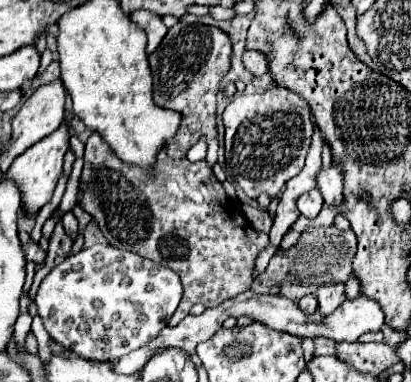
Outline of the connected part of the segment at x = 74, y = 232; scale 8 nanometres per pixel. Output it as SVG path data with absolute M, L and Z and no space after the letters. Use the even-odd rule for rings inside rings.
M72 211L64 214L62 217L62 224L66 234L75 240L78 235L78 221Z

